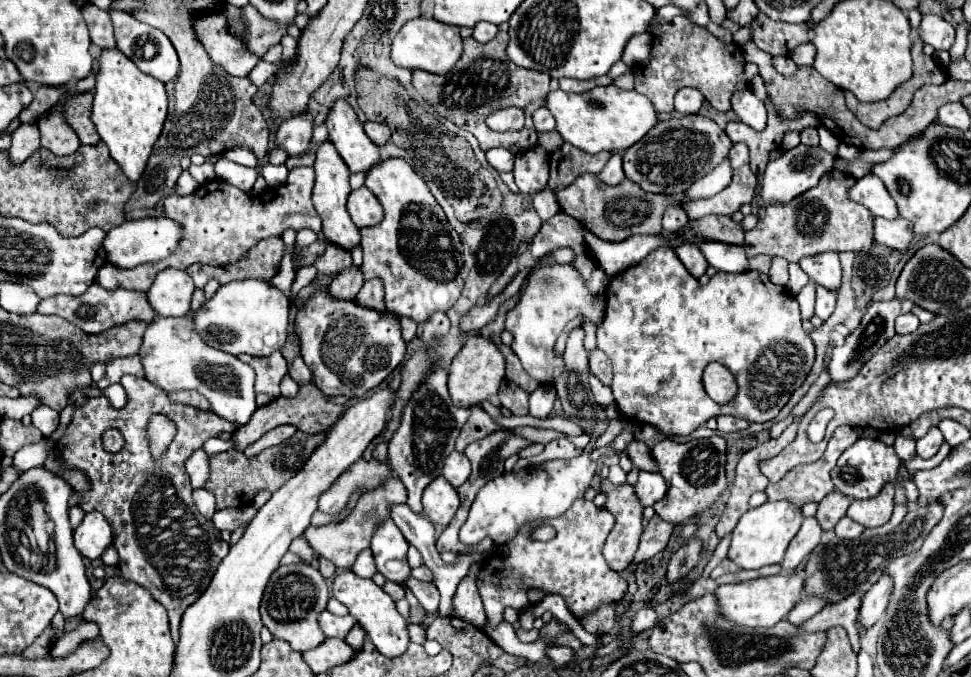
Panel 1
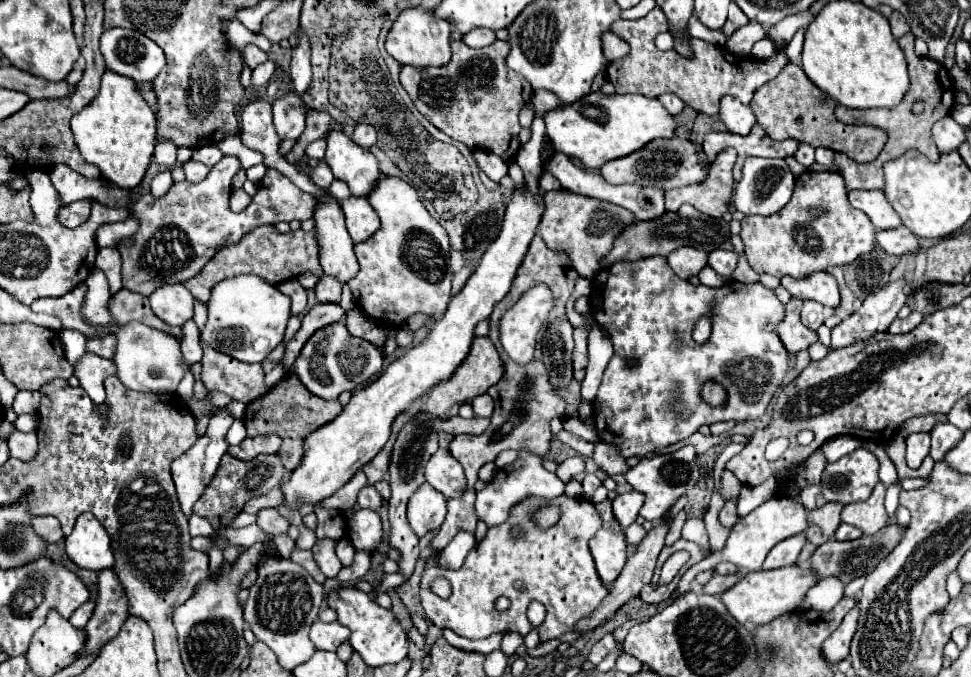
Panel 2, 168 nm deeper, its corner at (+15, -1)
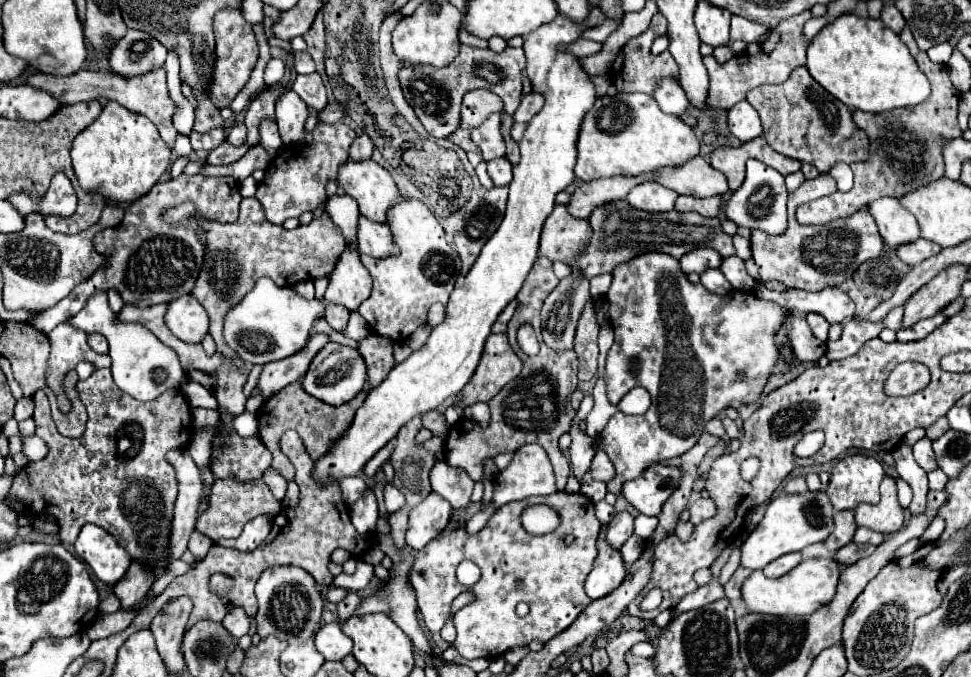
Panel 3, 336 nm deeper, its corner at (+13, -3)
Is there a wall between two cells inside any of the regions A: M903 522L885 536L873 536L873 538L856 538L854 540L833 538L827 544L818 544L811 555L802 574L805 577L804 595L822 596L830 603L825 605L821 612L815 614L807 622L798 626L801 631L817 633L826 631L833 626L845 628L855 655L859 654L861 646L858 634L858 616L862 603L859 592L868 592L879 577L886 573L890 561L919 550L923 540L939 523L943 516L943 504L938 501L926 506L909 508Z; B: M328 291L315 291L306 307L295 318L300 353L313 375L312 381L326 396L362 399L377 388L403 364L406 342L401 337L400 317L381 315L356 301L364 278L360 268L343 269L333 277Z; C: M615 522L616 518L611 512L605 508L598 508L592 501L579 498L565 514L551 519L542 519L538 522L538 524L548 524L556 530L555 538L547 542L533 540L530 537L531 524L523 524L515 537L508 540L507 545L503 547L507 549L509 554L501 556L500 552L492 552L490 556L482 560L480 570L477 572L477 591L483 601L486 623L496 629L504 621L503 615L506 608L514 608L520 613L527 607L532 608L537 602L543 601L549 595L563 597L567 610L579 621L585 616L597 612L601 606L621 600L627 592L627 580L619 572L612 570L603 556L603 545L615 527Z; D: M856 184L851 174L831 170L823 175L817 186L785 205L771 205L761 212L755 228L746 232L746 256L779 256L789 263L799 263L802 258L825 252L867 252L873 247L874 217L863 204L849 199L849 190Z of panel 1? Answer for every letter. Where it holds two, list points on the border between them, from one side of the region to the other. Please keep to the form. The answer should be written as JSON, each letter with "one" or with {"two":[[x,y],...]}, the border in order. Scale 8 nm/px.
{"A":{"two":[[858,593],[851,593],[839,601],[830,603]]},"B":{"two":[[328,290],[334,298],[355,301]]},"C":"one","D":"one"}

